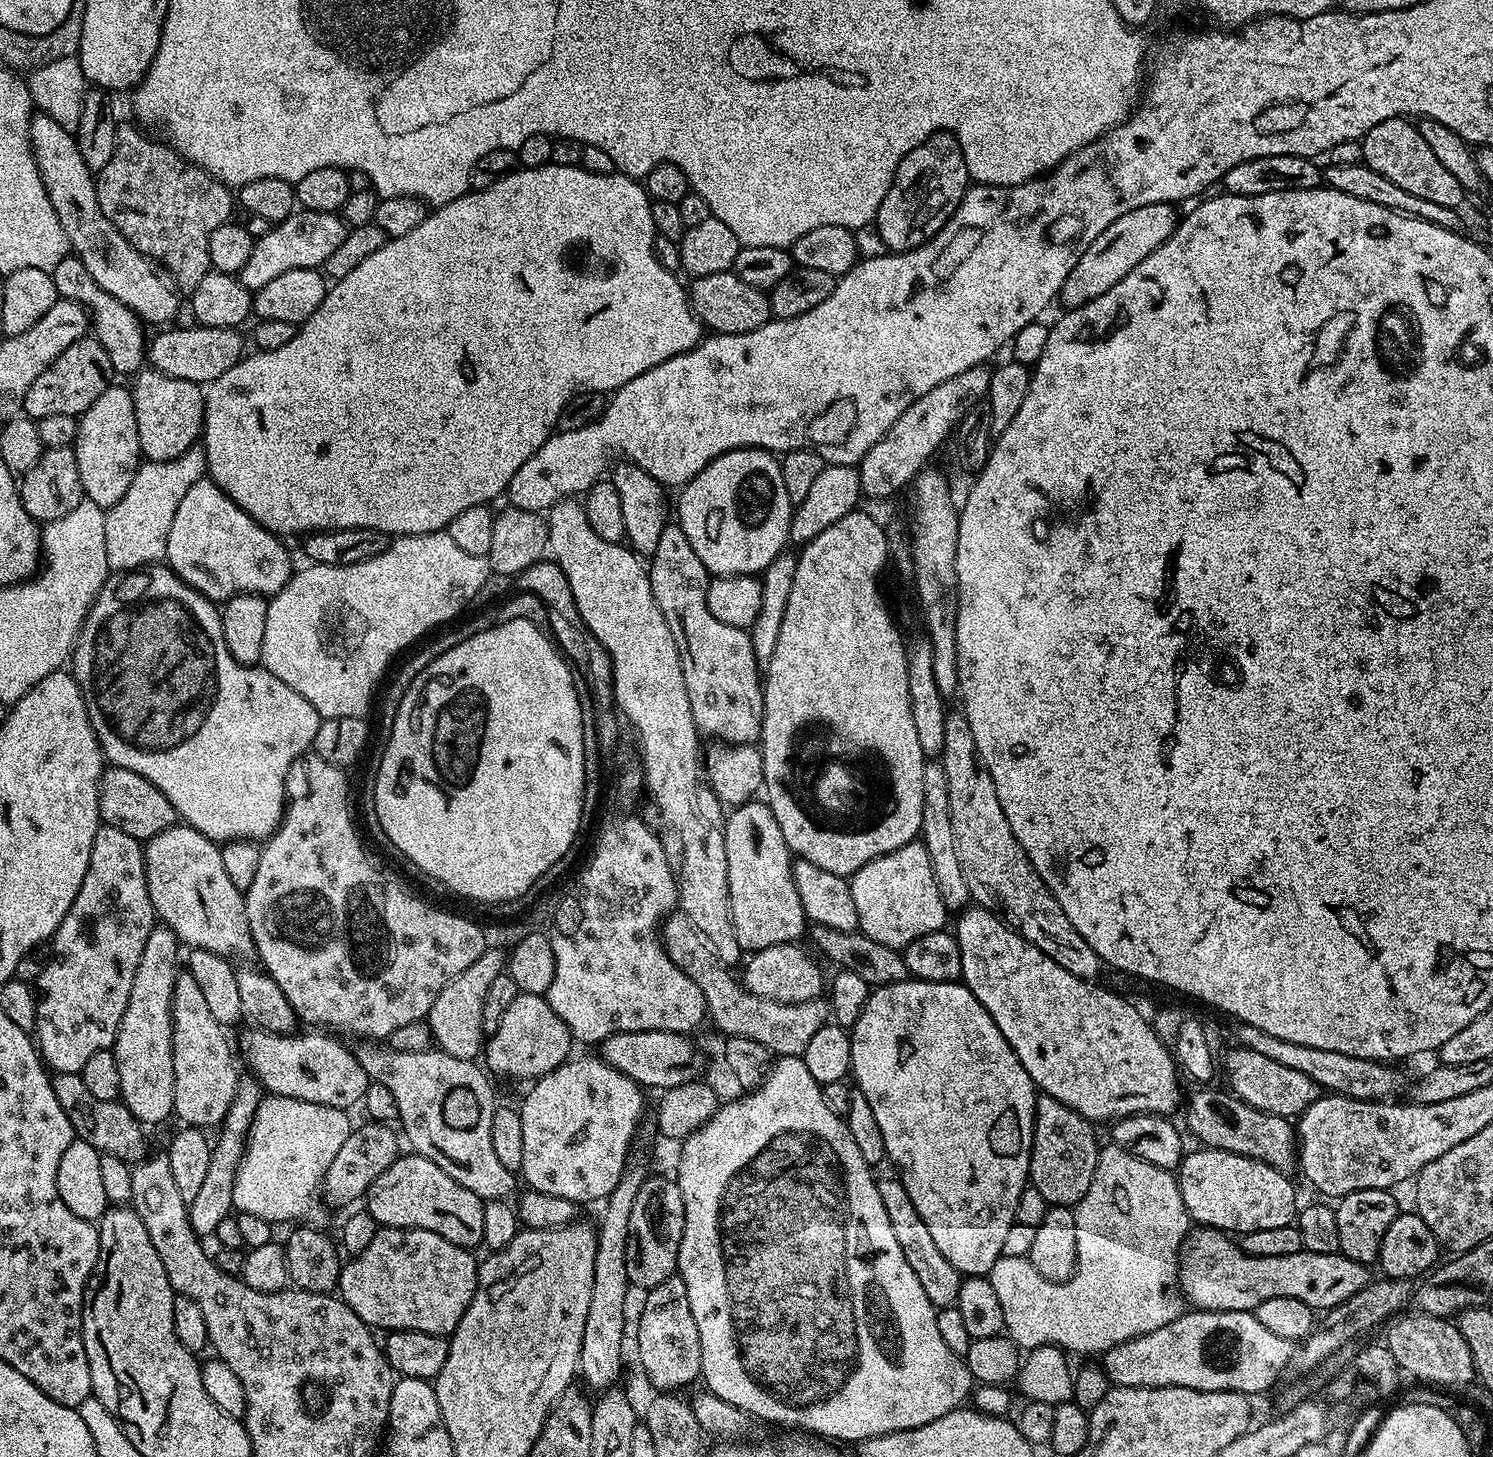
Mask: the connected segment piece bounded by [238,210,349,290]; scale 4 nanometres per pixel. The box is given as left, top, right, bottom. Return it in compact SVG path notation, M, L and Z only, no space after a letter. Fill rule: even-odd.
M297 210L282 223L273 226L265 236L255 237L250 258L238 273L238 278L253 290L266 286L266 282L286 274L286 270L299 268L319 269L334 254L334 249L346 238L348 225L335 212L305 212Z

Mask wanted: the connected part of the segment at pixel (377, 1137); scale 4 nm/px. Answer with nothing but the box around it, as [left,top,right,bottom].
[322,1122,401,1205]

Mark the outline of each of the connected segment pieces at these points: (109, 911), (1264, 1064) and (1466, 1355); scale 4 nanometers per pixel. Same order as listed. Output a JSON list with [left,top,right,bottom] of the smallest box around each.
[[34,823,157,1073],[1222,1046,1322,1118],[1386,1311,1476,1386]]

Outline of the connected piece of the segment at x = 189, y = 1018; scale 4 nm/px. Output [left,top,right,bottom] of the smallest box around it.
[172,970,241,1130]

